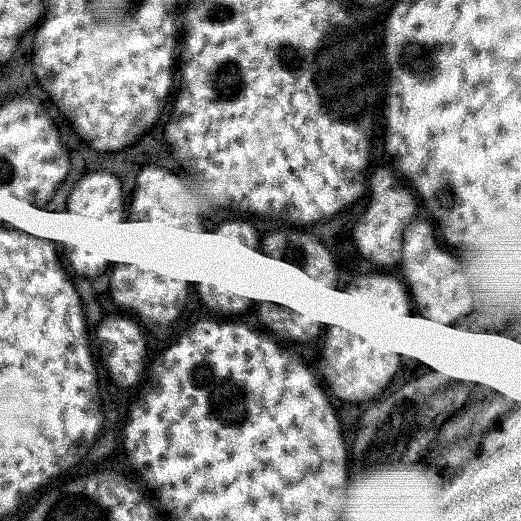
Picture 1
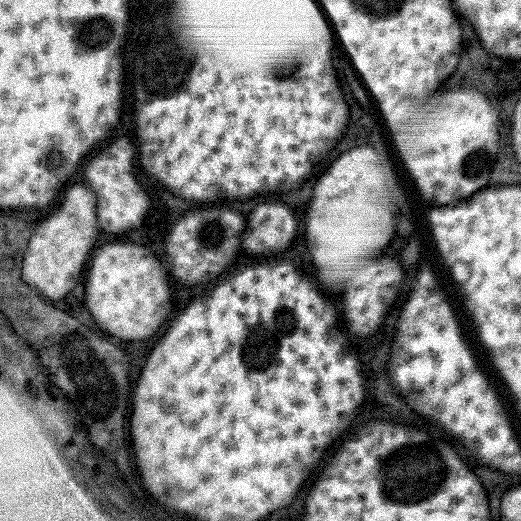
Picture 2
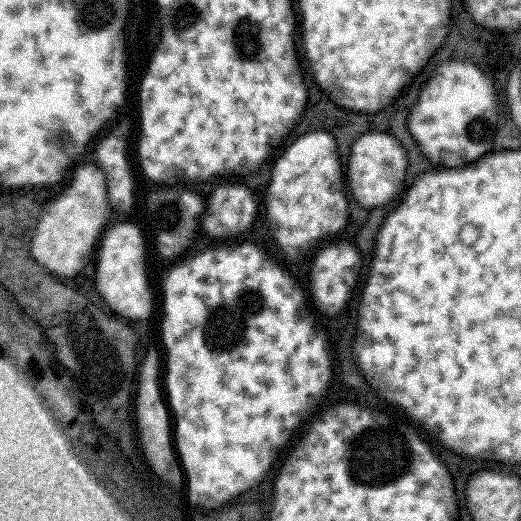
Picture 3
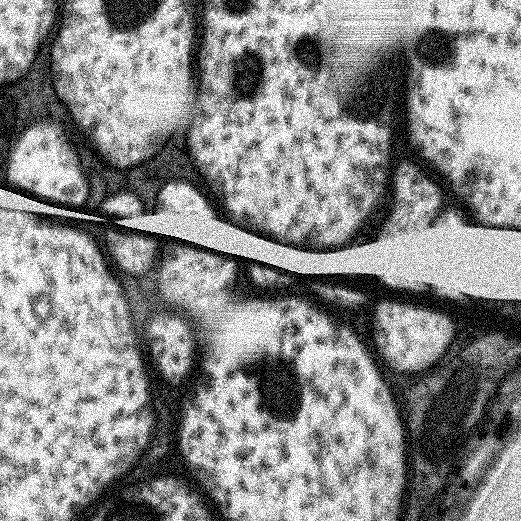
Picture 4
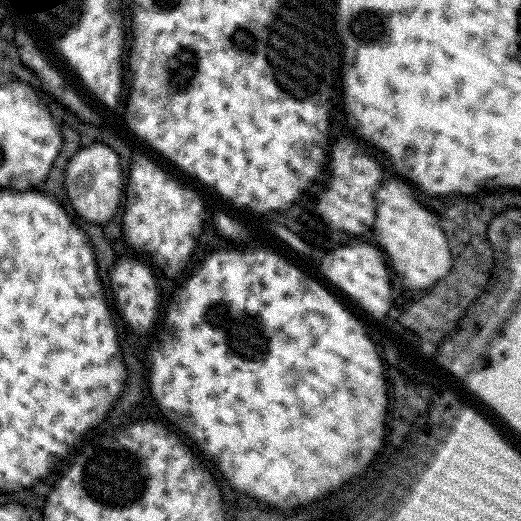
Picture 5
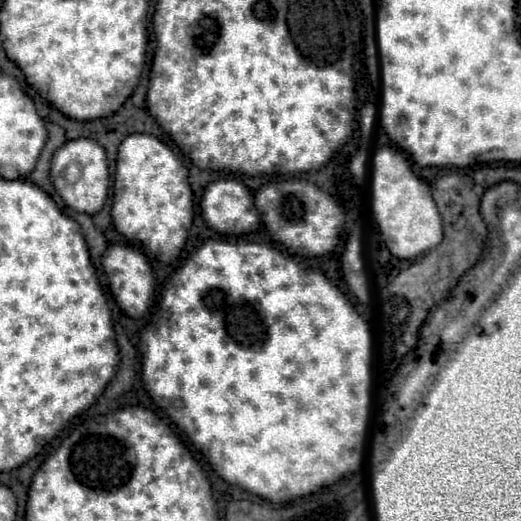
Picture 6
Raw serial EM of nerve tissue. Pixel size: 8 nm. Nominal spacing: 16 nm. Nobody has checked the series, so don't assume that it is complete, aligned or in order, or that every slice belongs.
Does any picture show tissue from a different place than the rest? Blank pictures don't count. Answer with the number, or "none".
none

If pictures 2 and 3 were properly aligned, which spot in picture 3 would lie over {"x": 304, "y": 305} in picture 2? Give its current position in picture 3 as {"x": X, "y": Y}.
{"x": 271, "y": 285}

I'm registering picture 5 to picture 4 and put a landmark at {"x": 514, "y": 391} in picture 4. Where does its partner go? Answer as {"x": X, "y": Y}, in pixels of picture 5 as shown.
{"x": 455, "y": 351}

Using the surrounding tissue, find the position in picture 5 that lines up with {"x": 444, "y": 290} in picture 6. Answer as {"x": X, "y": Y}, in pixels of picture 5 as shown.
{"x": 453, "y": 321}

